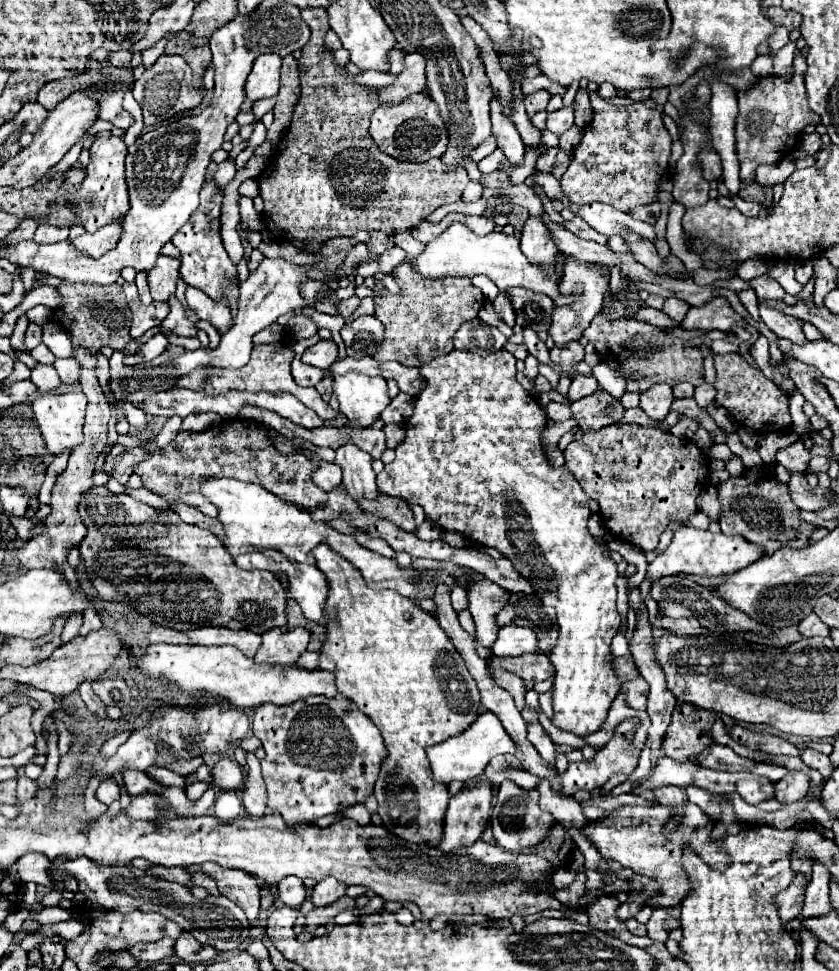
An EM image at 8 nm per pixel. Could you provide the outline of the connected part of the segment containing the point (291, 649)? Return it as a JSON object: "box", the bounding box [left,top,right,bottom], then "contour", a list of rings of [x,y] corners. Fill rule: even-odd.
{"box":[254,628,310,664],"contour":[[[272,628],[262,634],[262,644],[260,644],[254,660],[258,664],[294,664],[298,660],[298,656],[306,650],[308,640],[310,640],[310,634],[306,628],[292,628],[286,632],[280,628]]]}

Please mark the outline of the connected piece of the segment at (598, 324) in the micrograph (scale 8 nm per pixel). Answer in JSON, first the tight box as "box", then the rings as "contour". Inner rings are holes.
{"box":[584,312,704,392],"contour":[[[602,312],[584,330],[584,338],[590,344],[594,344],[596,352],[600,354],[600,360],[604,360],[608,366],[612,366],[620,376],[628,380],[626,392],[644,392],[644,388],[650,388],[660,382],[666,382],[670,386],[676,386],[680,382],[690,382],[692,386],[700,386],[704,382],[700,348],[686,346],[684,340],[666,336],[664,330],[658,326],[630,318],[608,320],[608,316],[604,316]],[[630,372],[640,372],[646,380],[634,382],[628,378]]]}

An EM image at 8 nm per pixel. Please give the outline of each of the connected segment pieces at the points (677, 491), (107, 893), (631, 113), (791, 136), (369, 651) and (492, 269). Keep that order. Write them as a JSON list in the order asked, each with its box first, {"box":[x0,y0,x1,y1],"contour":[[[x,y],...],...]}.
[{"box":[564,424,708,552],"contour":[[[612,424],[596,432],[584,432],[580,440],[572,440],[568,444],[564,456],[564,468],[568,468],[576,476],[578,484],[590,498],[602,498],[604,526],[608,526],[610,530],[616,528],[616,536],[620,540],[628,540],[642,552],[650,552],[658,546],[658,538],[666,530],[666,524],[670,520],[686,520],[698,512],[696,498],[704,490],[704,482],[708,476],[708,464],[698,444],[688,438],[680,440],[668,430],[644,428],[638,424]]]},{"box":[50,858,248,950],"contour":[[[76,858],[68,860],[62,864],[50,862],[50,878],[58,884],[64,882],[66,876],[74,876],[82,888],[82,894],[86,894],[86,900],[92,904],[104,906],[106,910],[116,910],[116,912],[134,912],[134,910],[144,910],[144,912],[162,912],[164,916],[176,920],[186,932],[190,932],[198,942],[210,944],[216,950],[236,950],[244,940],[248,940],[248,920],[232,900],[226,896],[208,896],[204,900],[194,898],[186,886],[176,884],[176,882],[164,882],[156,880],[152,876],[146,878],[136,878],[128,866],[104,866],[96,864],[94,860],[88,858]]]},{"box":[560,92,672,212],"contour":[[[590,92],[590,104],[594,118],[590,128],[584,130],[584,138],[574,150],[572,164],[560,180],[564,196],[574,206],[600,202],[622,212],[656,202],[658,182],[668,174],[672,146],[670,134],[662,122],[662,114],[656,108],[644,106],[642,102],[622,100],[612,104],[598,92]]]},{"box":[736,56,820,182],"contour":[[[796,56],[790,80],[784,80],[780,76],[764,76],[750,90],[738,92],[740,112],[736,118],[736,152],[740,160],[742,182],[752,182],[760,164],[776,164],[784,160],[794,150],[802,130],[808,124],[820,122],[820,116],[816,116],[806,102],[804,72],[806,60],[802,56]]]},{"box":[312,544,480,844],"contour":[[[318,544],[314,550],[312,550],[312,556],[316,560],[316,566],[318,570],[326,576],[328,580],[328,600],[326,600],[326,614],[336,614],[334,620],[328,620],[326,624],[326,640],[322,644],[322,650],[320,650],[320,664],[318,668],[320,670],[330,670],[334,672],[336,676],[336,688],[342,696],[350,698],[366,716],[372,718],[372,722],[378,726],[382,738],[384,738],[384,744],[388,748],[388,756],[384,758],[384,764],[380,766],[380,776],[376,780],[376,786],[374,786],[374,796],[378,800],[378,814],[384,822],[384,828],[390,830],[392,834],[408,840],[408,842],[430,842],[430,844],[436,844],[442,836],[442,824],[444,824],[444,812],[446,812],[446,806],[448,806],[448,784],[442,784],[442,782],[436,782],[432,778],[432,772],[430,772],[430,762],[426,758],[426,746],[430,744],[438,744],[440,740],[446,740],[450,736],[456,736],[460,734],[462,730],[466,730],[476,718],[478,718],[478,712],[480,712],[480,694],[478,694],[478,688],[476,688],[476,682],[472,680],[472,676],[468,676],[468,670],[464,668],[464,660],[460,660],[460,654],[456,652],[454,644],[450,642],[450,638],[446,636],[446,632],[440,628],[440,624],[436,624],[436,616],[422,610],[420,606],[416,606],[414,600],[410,598],[404,598],[400,596],[398,592],[394,590],[370,590],[366,588],[364,584],[364,578],[360,576],[360,572],[346,560],[342,558],[338,552],[334,552],[332,548],[328,548],[328,544]]]},{"box":[412,222,572,304],"contour":[[[454,222],[450,224],[438,238],[426,244],[420,256],[412,260],[412,268],[424,276],[424,278],[448,278],[448,276],[476,276],[484,274],[488,276],[502,292],[506,288],[528,288],[532,292],[542,292],[550,296],[556,304],[568,304],[572,298],[564,298],[558,292],[556,286],[556,260],[552,262],[552,270],[544,270],[538,264],[532,264],[526,260],[526,256],[520,252],[520,240],[516,236],[510,236],[506,232],[490,232],[488,236],[476,236],[466,224]]]}]

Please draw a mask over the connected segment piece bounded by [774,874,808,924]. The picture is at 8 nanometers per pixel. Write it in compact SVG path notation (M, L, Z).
M796 874L794 880L790 882L790 886L788 886L786 890L782 890L782 892L776 894L774 900L778 905L778 913L783 924L799 918L802 904L804 904L804 892L806 892L806 886L808 886L806 876Z

